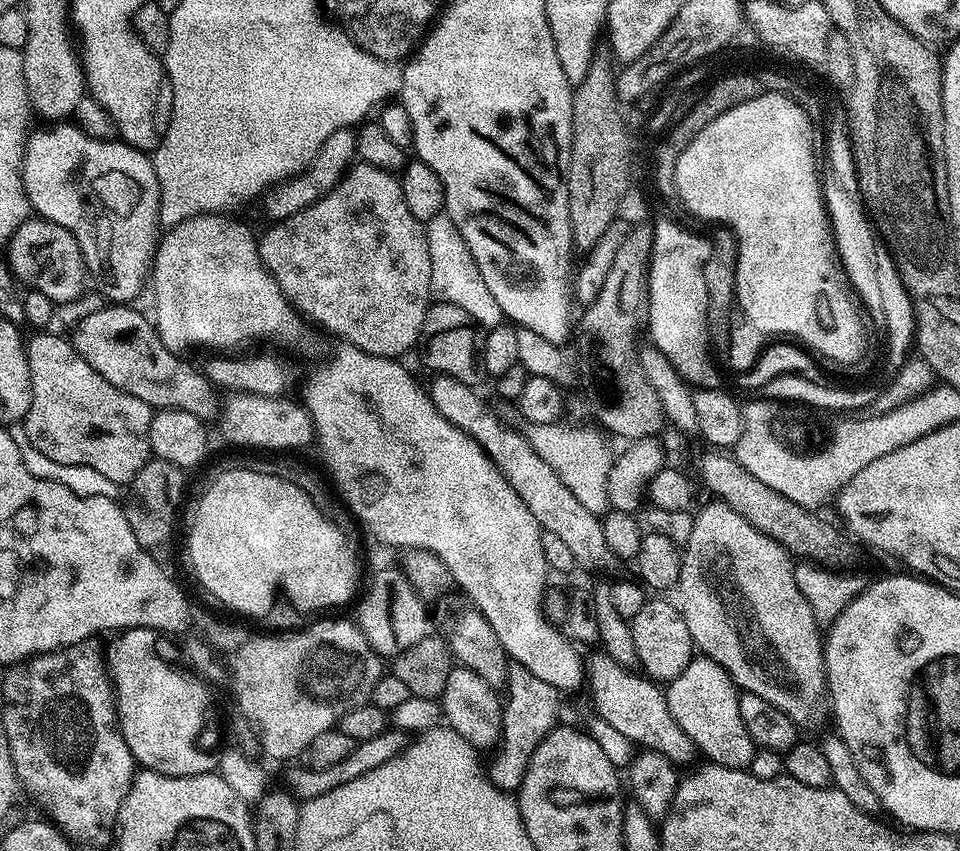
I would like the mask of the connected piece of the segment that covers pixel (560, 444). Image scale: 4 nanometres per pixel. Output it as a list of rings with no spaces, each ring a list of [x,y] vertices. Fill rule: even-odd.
[[[565,422],[554,424],[528,424],[526,435],[528,441],[542,458],[566,482],[570,494],[590,510],[590,514],[603,517],[609,511],[610,505],[606,494],[606,482],[610,474],[610,466],[614,459],[613,453],[608,453],[603,444],[598,442],[590,433],[582,432],[576,428],[570,428]]]

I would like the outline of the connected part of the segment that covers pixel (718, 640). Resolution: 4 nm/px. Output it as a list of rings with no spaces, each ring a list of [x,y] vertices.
[[[713,499],[711,503],[706,505],[704,509],[701,507],[695,513],[694,530],[690,530],[690,538],[687,544],[683,545],[680,557],[682,570],[674,589],[674,603],[686,618],[686,627],[690,629],[690,638],[695,651],[701,656],[708,656],[714,662],[718,662],[718,666],[722,666],[722,670],[728,672],[728,677],[731,678],[737,689],[750,694],[758,694],[758,698],[766,698],[766,702],[778,706],[778,710],[782,710],[782,714],[786,714],[786,718],[794,721],[797,729],[804,731],[805,728],[808,732],[816,732],[827,720],[828,723],[830,720],[828,674],[824,670],[825,637],[822,635],[821,621],[816,619],[814,610],[810,610],[810,602],[806,602],[802,590],[798,588],[798,582],[795,581],[797,561],[788,549],[777,542],[773,536],[768,536],[762,530],[755,528],[736,508],[732,508],[722,500]]]

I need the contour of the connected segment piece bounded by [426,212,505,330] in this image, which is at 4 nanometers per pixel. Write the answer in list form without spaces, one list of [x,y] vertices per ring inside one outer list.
[[[440,213],[427,221],[428,245],[431,258],[432,295],[439,303],[452,304],[462,308],[479,322],[484,329],[496,328],[503,323],[504,312],[494,299],[494,294],[486,289],[486,282],[478,270],[478,264],[470,254],[461,231],[454,225],[447,213]]]

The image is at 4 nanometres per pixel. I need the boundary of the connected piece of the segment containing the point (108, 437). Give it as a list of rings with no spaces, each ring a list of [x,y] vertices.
[[[40,330],[32,335],[26,340],[32,401],[22,421],[27,438],[54,462],[66,466],[88,466],[116,484],[131,485],[138,470],[142,470],[152,456],[150,422],[154,409],[142,402],[142,398],[134,398],[134,394],[126,394],[126,390],[118,390],[118,386],[106,382],[106,378],[102,378],[102,374],[98,374],[98,370],[94,370],[94,366],[90,366],[82,354],[78,354],[71,339],[63,340],[55,336],[52,330]]]

